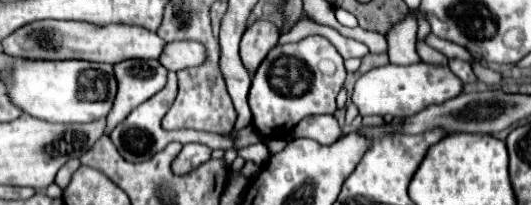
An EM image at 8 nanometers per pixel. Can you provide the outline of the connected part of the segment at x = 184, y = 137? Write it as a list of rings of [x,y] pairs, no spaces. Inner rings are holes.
[[[168,73],[168,81],[166,81],[166,87],[150,97],[146,103],[142,103],[140,107],[136,107],[110,135],[112,143],[116,145],[116,149],[120,151],[120,155],[126,159],[126,161],[146,161],[148,157],[152,157],[154,153],[162,151],[168,143],[172,141],[180,141],[180,143],[190,143],[190,141],[196,141],[196,143],[204,143],[208,145],[210,149],[230,149],[234,147],[234,135],[228,133],[228,135],[214,135],[214,133],[172,133],[172,131],[162,131],[160,127],[160,121],[162,117],[166,115],[168,107],[174,103],[176,99],[176,93],[178,93],[178,83],[176,83],[176,73]]]

